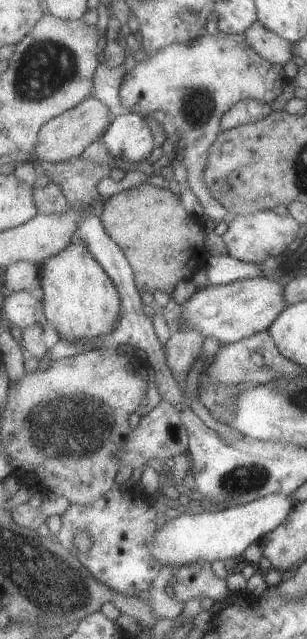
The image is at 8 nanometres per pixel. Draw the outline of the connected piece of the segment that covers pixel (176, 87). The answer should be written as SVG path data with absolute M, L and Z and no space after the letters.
M219 30L217 35L203 34L194 42L177 42L165 50L151 52L144 62L136 61L120 87L121 107L126 113L135 112L142 116L148 114L164 127L167 138L175 142L179 152L177 158L187 168L187 181L192 193L198 198L206 215L218 224L228 221L231 214L226 206L215 199L204 178L204 171L210 156L210 147L223 132L222 117L226 111L243 100L273 103L277 97L281 97L290 81L284 65L265 59L246 40L245 34L226 34Z

